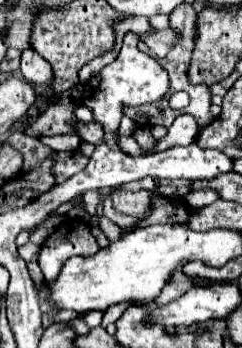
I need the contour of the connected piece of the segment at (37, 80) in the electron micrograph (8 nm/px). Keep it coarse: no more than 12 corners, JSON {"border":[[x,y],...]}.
{"border":[[35,50],[23,52],[21,72],[31,84],[53,86],[51,64]]}

